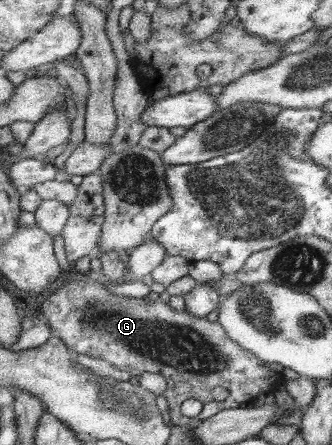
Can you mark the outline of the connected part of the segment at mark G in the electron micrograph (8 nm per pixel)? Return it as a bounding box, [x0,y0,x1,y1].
[40,275,281,427]

